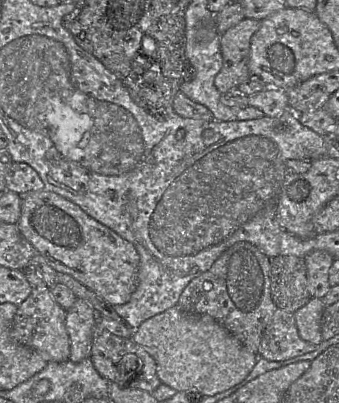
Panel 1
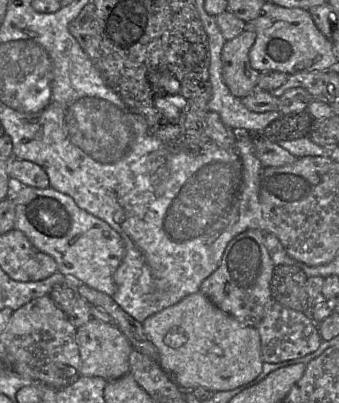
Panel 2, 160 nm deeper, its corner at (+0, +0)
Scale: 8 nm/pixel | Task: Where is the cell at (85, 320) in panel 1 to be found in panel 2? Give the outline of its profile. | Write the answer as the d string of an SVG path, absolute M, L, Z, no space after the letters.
M91 318L76 329L76 340L80 355L81 376L102 377L110 381L129 373L129 356L134 348L115 324L107 324Z

